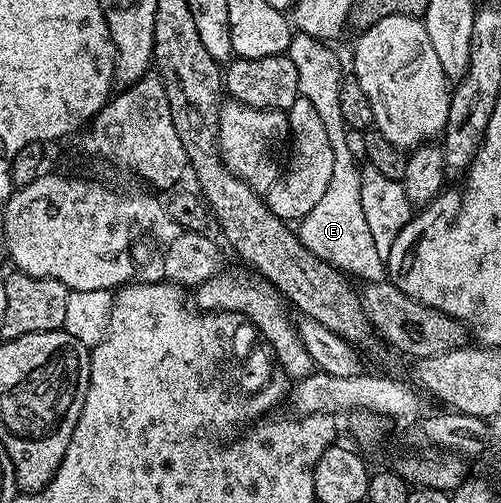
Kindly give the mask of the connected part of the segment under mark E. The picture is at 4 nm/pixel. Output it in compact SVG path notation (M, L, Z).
M296 33L286 52L290 61L294 61L294 69L298 69L300 95L314 105L322 125L326 125L330 149L334 149L334 173L330 176L330 189L326 189L318 205L314 205L314 209L310 209L310 213L299 220L298 234L304 248L324 262L337 269L349 267L368 283L383 283L386 279L386 260L378 255L370 228L366 225L365 214L362 213L362 196L359 193L361 168L356 167L358 159L348 144L342 108L338 105L338 89L342 78L340 59L328 47L331 46L321 39Z

